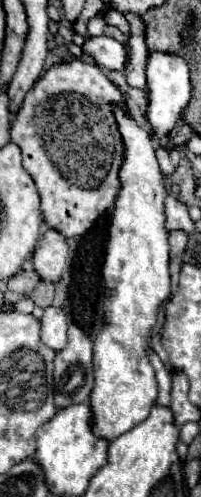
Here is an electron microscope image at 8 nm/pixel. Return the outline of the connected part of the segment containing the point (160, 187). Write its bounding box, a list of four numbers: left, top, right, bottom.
[91,105,171,441]

